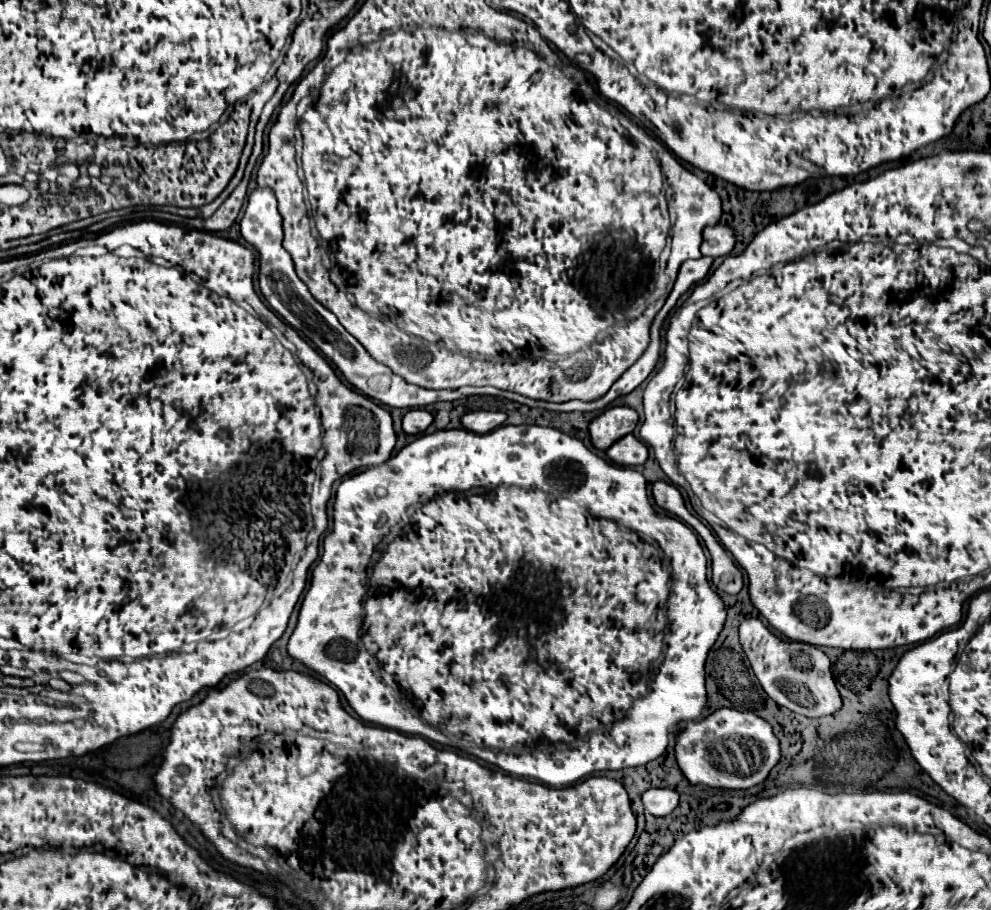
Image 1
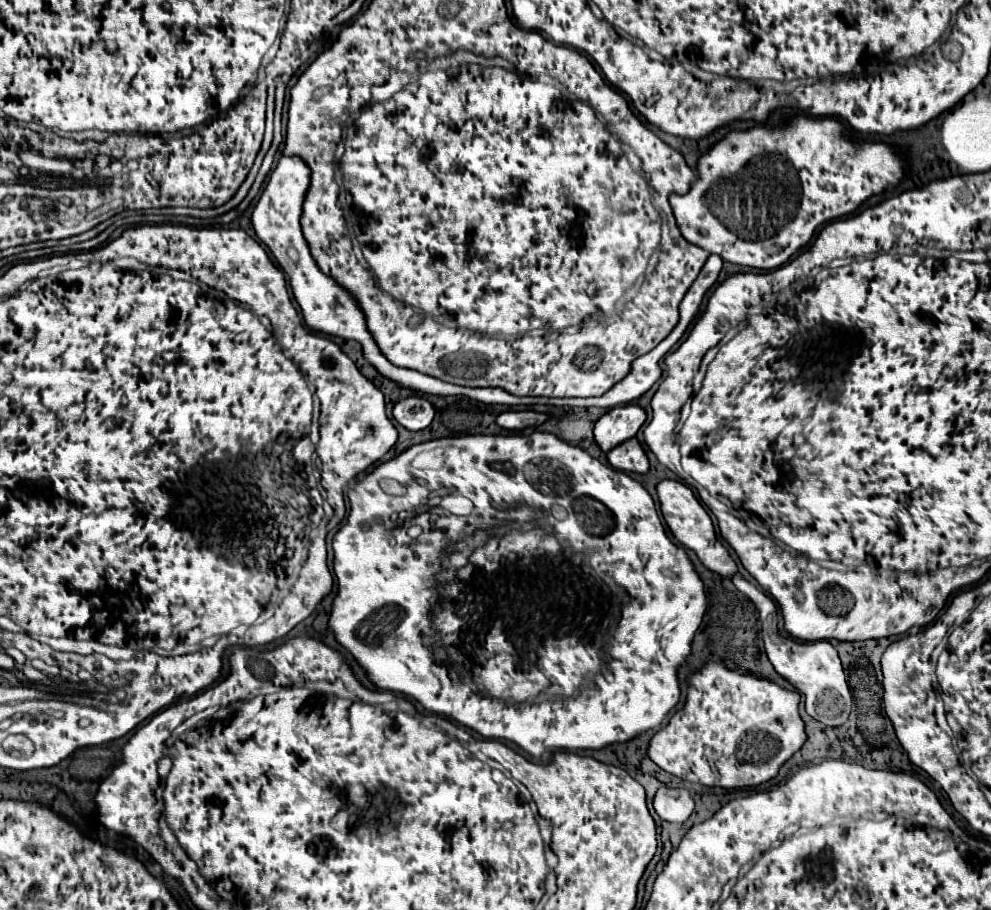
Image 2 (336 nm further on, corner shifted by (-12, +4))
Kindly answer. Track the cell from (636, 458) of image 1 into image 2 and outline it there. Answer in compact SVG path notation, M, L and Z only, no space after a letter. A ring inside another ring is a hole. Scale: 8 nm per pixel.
M630 438L628 442L622 442L620 446L612 448L608 454L610 466L622 472L636 472L636 474L646 474L650 464L644 448L636 438Z

